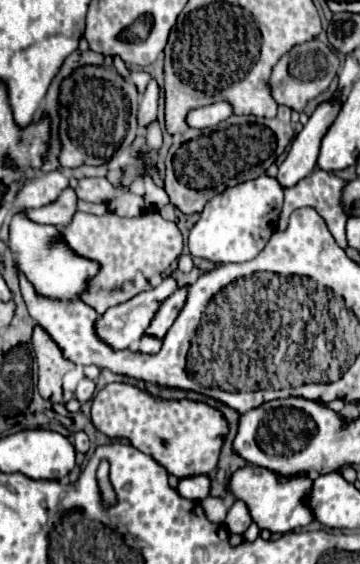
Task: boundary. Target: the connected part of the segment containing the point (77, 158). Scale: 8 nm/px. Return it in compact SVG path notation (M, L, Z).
M82 66L74 70L74 74L62 82L60 102L60 164L64 168L78 168L84 164L100 166L110 162L130 132L130 126L136 130L136 86L110 68Z

